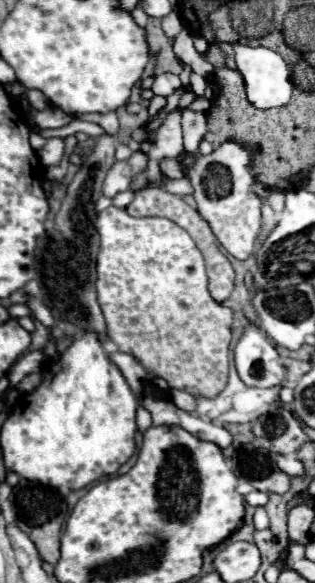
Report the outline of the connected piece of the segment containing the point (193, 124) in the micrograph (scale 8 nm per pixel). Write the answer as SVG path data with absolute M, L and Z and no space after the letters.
M184 109L182 111L182 132L184 151L188 155L198 153L198 145L206 135L206 117L204 117L204 113Z

